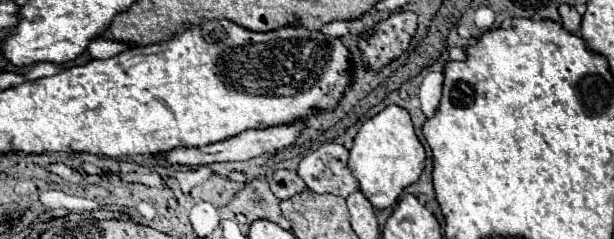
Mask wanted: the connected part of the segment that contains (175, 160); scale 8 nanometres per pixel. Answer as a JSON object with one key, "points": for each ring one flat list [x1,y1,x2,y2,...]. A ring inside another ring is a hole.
{"points":[[295,123,295,125,287,125,287,127,269,127,269,129,249,129,249,131,243,131,235,137,229,137,225,141,217,141,217,143,211,143,211,145,203,145,203,147,191,147,191,149,185,149,185,147,175,147,175,149,169,149,165,153,157,153,153,155,155,159,163,159,171,165,187,165,187,167,197,167,197,165,207,165,207,163,213,163,213,161,247,161,247,159,253,159,257,155,263,155,263,153,269,153,269,151,277,151,277,149,285,149,289,147,297,135,301,133,305,125,303,123]]}

